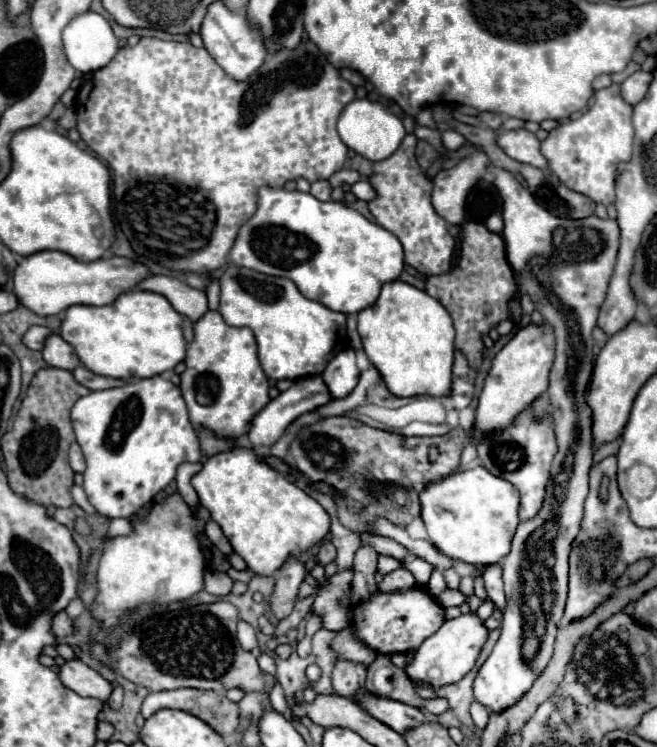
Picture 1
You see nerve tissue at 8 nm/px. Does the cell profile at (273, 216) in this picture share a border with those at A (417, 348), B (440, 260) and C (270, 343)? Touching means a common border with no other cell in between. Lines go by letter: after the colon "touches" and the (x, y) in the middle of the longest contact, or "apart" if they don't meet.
A: touches (378, 294)
B: touches (396, 237)
C: touches (294, 283)

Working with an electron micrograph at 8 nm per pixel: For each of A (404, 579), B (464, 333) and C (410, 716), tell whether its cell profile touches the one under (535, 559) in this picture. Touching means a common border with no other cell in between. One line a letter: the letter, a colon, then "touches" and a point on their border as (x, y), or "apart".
A: apart
B: touches (509, 263)
C: apart

